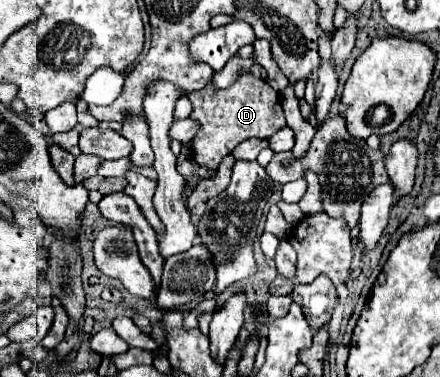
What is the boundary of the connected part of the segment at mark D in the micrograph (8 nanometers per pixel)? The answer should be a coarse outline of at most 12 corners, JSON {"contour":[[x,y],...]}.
{"contour":[[241,71],[193,91],[193,159],[217,169],[241,141],[285,127],[279,93]]}

